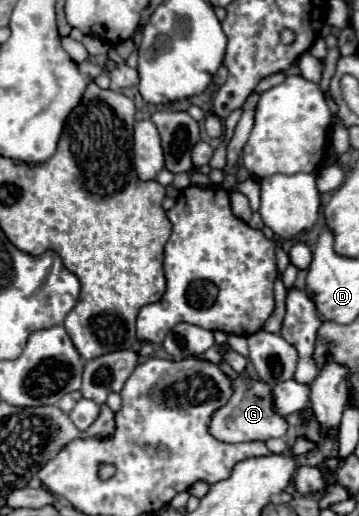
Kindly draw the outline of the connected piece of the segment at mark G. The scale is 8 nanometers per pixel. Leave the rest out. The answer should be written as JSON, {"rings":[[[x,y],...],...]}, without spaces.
{"rings":[[[240,373],[236,379],[232,379],[232,397],[226,401],[226,405],[214,411],[210,425],[208,425],[210,435],[224,443],[266,441],[270,437],[284,437],[286,429],[288,429],[286,417],[274,411],[272,385],[262,383],[260,379],[252,379],[246,373]]]}

